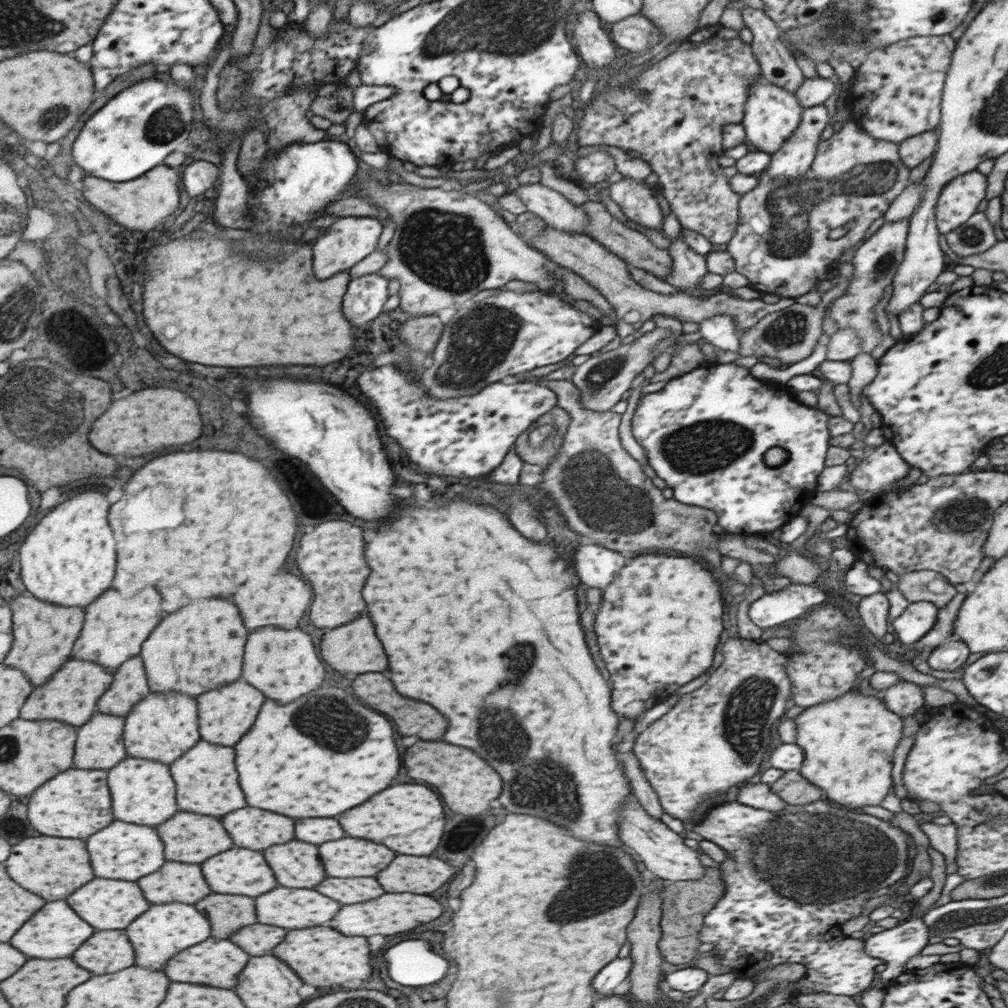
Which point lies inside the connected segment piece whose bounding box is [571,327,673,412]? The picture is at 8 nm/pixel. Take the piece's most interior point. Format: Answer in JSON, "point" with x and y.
{"point":[604,380]}

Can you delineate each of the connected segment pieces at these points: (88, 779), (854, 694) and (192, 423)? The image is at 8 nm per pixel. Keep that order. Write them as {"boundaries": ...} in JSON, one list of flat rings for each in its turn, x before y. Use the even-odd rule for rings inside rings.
{"boundaries":[[[72,766,43,786,44,788,36,790,34,796,29,796,28,804,28,820,40,834,84,840,96,834,98,830,110,826,115,820,110,786,107,784,107,771,104,769]],[[850,689,843,695,837,696,836,700,830,700,830,702,824,702,824,704,816,704,814,707,804,707,802,713,793,719,796,724,796,744,804,750,804,764,802,764,802,770,799,773,810,783,816,784,818,788,822,788,822,792,826,794,828,800,836,802,836,804,842,804,842,806,848,806,848,808,862,808,868,805,879,805,882,799,888,794,888,790,893,785,893,778,890,778,890,772,892,772,892,756,894,756,894,748,896,748,900,739,903,738,903,720,900,715,888,710,882,697,868,696,860,693,860,691,854,691]],[[148,388,122,398,95,420,91,427,91,441,100,453,110,456,144,456,160,454,160,444,182,446,194,442,202,434,202,420,196,402,184,392,170,388]]]}

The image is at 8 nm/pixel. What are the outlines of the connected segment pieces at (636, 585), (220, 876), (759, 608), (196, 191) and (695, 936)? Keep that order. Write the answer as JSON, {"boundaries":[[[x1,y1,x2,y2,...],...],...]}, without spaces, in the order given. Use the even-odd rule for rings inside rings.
{"boundaries":[[[646,554,627,560,622,572,615,574,613,583,602,591,602,606,596,614,594,632,598,636,598,648,606,660,606,668,612,672,611,704,614,712,623,714,635,722,652,706,666,701,679,687,704,674,712,666,714,652,724,630,722,625,722,593,719,578,704,567,697,557,677,557,663,554],[656,684,656,694,646,694]],[[234,848,228,852,213,856,202,865,203,876,210,885,211,893,241,894,242,896,260,896,279,886,272,870,262,858,262,851,252,852,246,848]],[[790,583,786,588,766,593,750,604,750,620,761,629,772,628,786,620,798,618,815,604,828,600,829,594,814,584]],[[198,159,184,169,184,190,195,198,215,188,218,180,218,167,212,162]],[[706,867,700,880,667,882,661,894,663,914,661,915,662,937,658,943,661,955,670,964,692,963,701,952,698,947,703,918,716,904,724,900,727,885,719,870]]]}

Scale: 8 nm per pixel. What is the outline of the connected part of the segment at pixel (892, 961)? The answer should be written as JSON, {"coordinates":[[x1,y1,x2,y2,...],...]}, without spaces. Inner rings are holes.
{"coordinates":[[922,915,910,917,894,928,870,929,863,935,868,956,879,958,886,964,886,969,880,973,880,982,886,985,907,972,904,964,929,944,928,926,922,920]]}

